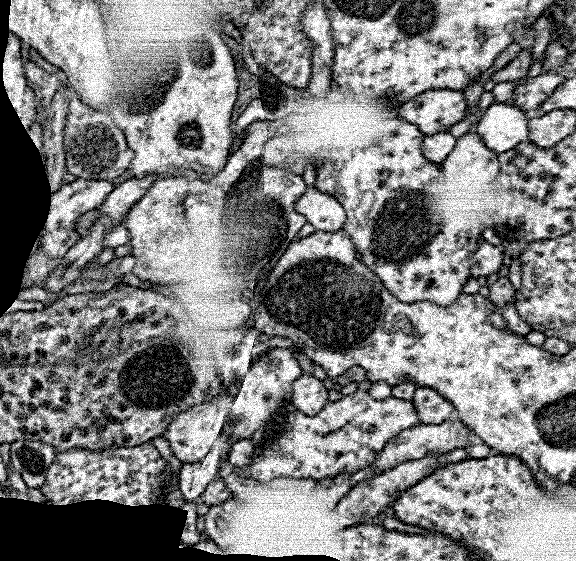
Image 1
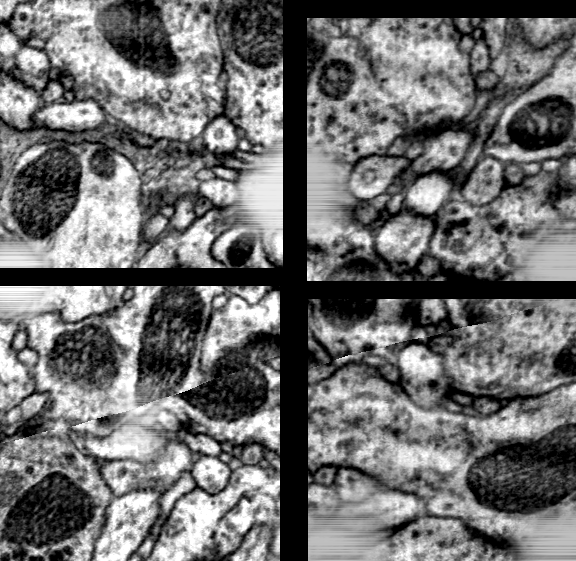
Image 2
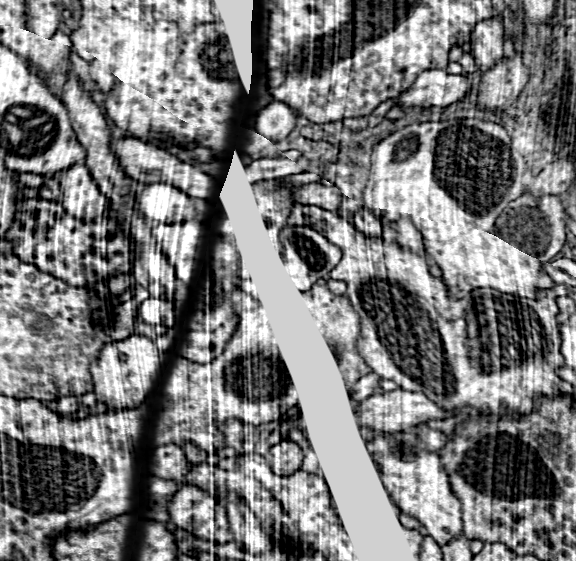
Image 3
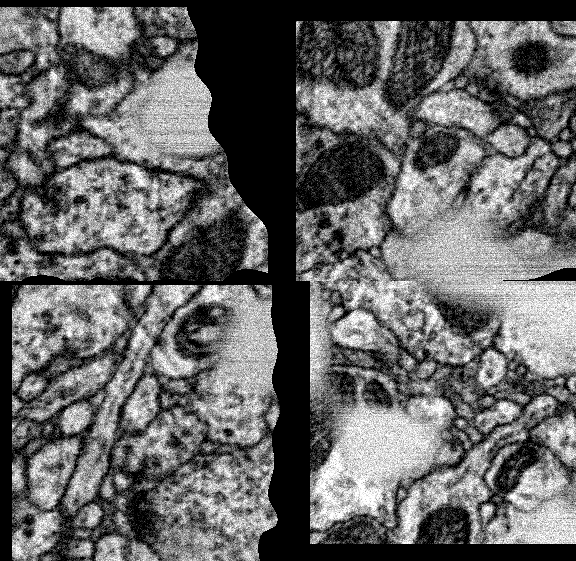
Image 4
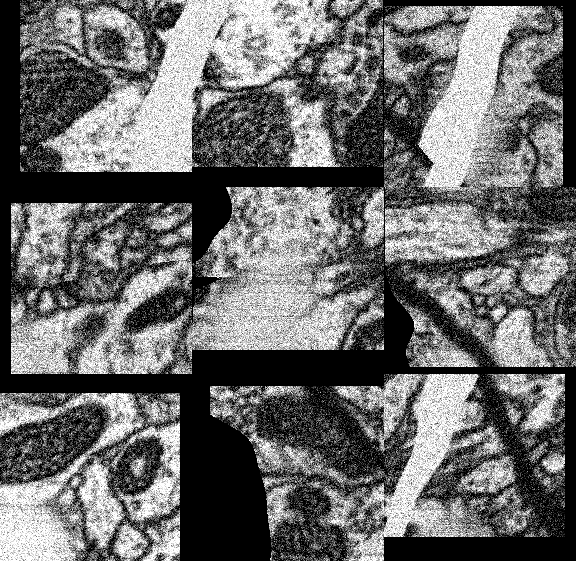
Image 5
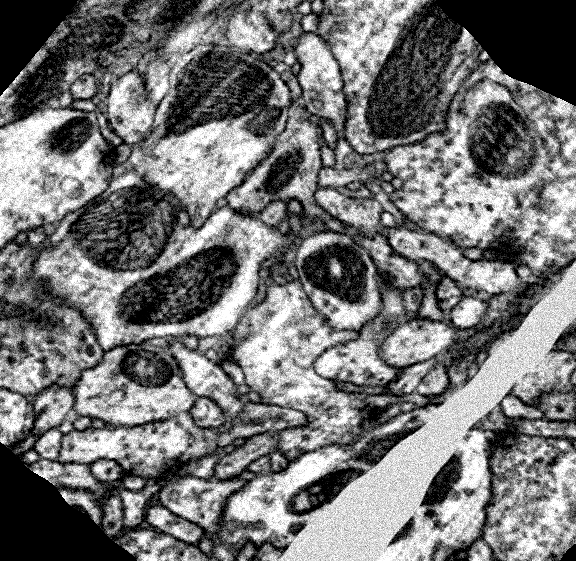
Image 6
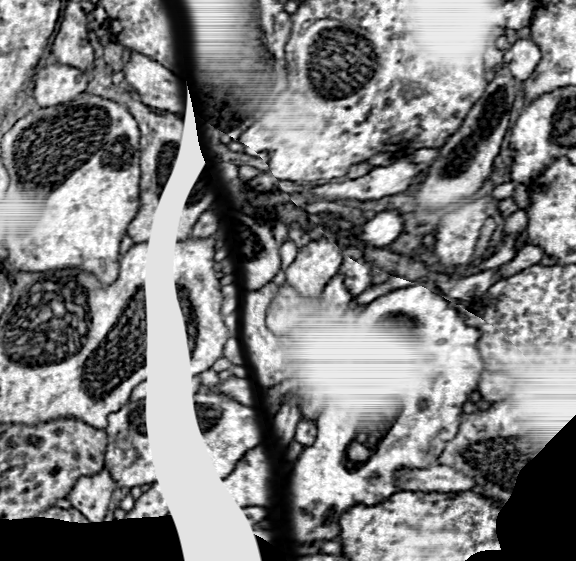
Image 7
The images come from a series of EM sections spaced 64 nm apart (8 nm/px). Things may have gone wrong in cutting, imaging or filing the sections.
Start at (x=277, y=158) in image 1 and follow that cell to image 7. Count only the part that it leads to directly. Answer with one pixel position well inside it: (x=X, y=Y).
(x=204, y=226)

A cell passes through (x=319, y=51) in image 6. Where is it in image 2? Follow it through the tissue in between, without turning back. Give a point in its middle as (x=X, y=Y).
(x=86, y=115)

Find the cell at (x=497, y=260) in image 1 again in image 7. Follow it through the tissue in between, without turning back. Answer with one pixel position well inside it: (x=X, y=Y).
(x=356, y=277)

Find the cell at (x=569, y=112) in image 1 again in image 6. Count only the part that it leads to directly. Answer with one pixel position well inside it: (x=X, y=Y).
(x=549, y=370)

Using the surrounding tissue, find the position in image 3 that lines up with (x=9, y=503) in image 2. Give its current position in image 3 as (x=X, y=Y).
(x=547, y=459)

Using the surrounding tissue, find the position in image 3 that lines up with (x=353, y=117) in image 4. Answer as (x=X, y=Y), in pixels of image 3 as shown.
(x=496, y=412)

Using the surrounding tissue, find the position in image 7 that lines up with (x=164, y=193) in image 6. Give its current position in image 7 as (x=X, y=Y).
(x=62, y=265)

